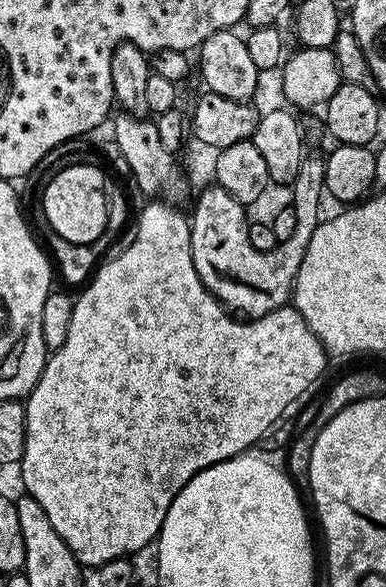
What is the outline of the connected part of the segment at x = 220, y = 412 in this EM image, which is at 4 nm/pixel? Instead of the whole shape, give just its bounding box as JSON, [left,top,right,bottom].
[18,200,326,568]

